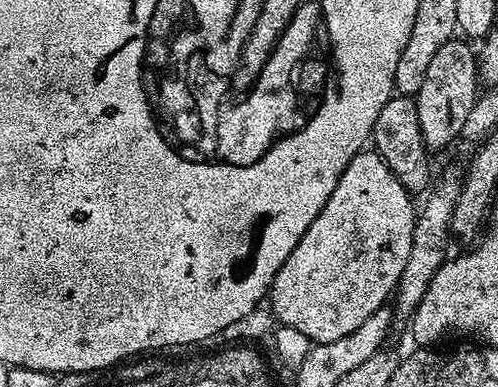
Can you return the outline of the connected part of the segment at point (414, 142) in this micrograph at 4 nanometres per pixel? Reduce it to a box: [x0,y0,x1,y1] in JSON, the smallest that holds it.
[372,95,431,195]

